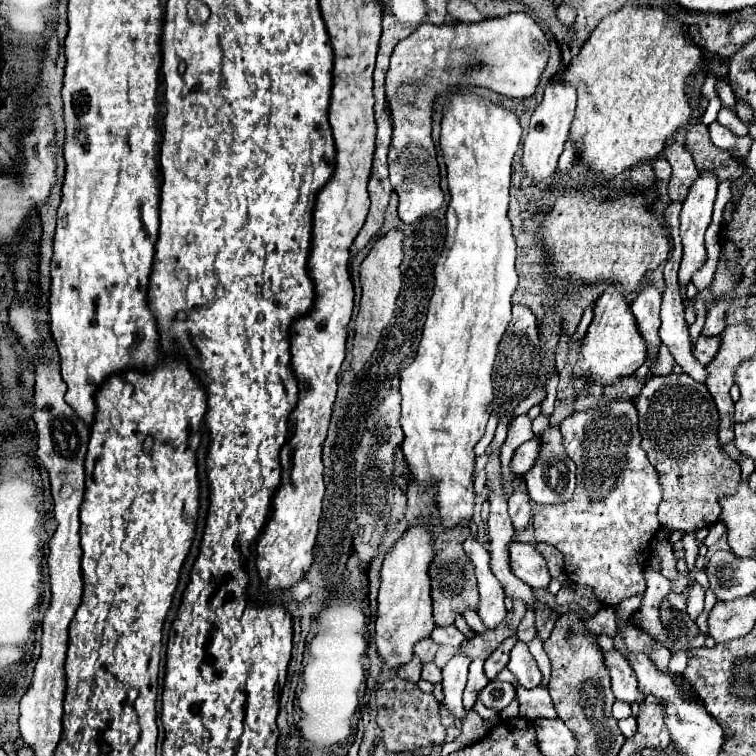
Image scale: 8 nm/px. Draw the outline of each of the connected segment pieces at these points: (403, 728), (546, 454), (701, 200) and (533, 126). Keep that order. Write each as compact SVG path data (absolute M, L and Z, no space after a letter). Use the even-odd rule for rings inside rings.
M400 677L388 679L376 691L378 705L378 725L382 727L382 739L388 751L408 751L414 753L418 747L442 745L446 739L446 729L440 721L440 705L432 693L424 693L416 683L406 683Z
M548 427L540 437L542 437L542 443L544 443L544 447L540 451L540 459L536 461L532 471L528 471L528 475L524 475L526 477L526 485L528 485L528 495L530 495L530 499L534 503L544 503L544 505L566 503L574 495L576 465L572 463L572 459L564 451L558 427Z
M706 171L704 175L700 175L696 179L696 183L690 187L690 193L682 205L682 213L680 213L680 237L682 237L682 245L684 245L684 257L680 263L680 271L678 271L678 283L680 287L686 287L692 281L692 275L702 269L702 265L706 263L706 249L704 249L704 233L712 221L712 205L716 199L716 175L712 175L712 171Z
M556 75L548 83L544 99L536 107L536 111L530 119L528 135L526 135L524 145L522 145L522 167L524 167L526 177L532 179L534 183L546 181L556 171L558 157L564 151L564 143L568 139L568 129L570 129L570 123L572 123L574 109L576 109L576 89L560 83L560 79Z

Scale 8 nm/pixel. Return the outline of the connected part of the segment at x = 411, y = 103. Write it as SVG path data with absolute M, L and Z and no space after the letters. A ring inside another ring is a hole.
M528 13L482 19L480 23L422 23L410 37L402 39L386 73L386 101L392 115L392 143L388 153L390 183L400 197L398 217L412 223L442 207L436 147L432 141L432 107L438 95L452 87L476 85L494 93L524 99L530 97L548 63L548 39Z

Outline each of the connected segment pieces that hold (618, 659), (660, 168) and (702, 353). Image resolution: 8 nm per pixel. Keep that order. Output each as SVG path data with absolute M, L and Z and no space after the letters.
M602 651L604 665L610 671L612 677L612 691L618 701L626 703L644 703L644 695L640 695L640 689L636 687L636 675L630 667L630 663L616 651Z
M658 157L658 159L652 161L652 167L654 167L654 173L656 173L658 179L664 179L664 181L670 179L670 175L672 175L672 167L668 165L668 161L664 161L662 157Z
M700 335L696 347L694 347L694 357L702 363L702 365L708 365L714 355L718 353L720 349L720 337L712 337L712 339L704 339L704 335Z

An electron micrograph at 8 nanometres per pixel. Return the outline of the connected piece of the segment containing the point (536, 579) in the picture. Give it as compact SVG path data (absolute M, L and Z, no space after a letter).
M514 541L510 545L510 567L514 575L528 583L532 589L546 589L550 583L546 561L530 543Z

